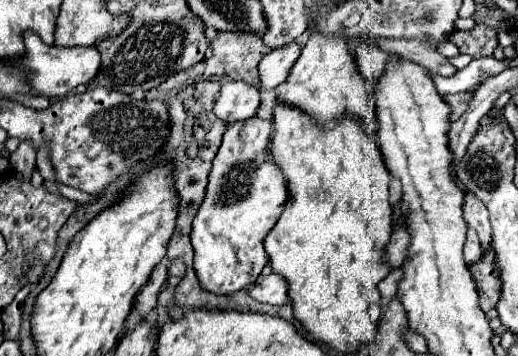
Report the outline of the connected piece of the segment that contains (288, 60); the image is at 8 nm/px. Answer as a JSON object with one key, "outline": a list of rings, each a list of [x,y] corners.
{"outline":[[[292,41],[290,45],[282,45],[282,49],[272,49],[270,53],[266,53],[266,57],[262,57],[258,67],[262,87],[266,89],[278,87],[288,77],[298,55],[300,55],[298,41]]]}

